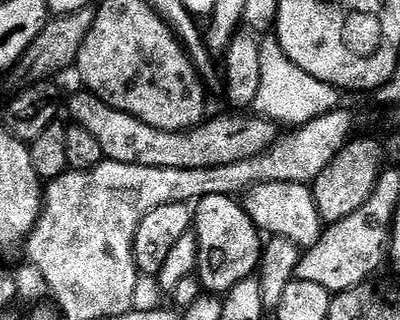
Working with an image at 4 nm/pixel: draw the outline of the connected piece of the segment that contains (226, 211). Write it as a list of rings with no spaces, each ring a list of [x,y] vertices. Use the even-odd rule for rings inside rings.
[[[210,194],[195,201],[194,231],[198,238],[198,275],[209,293],[227,294],[259,269],[262,233],[239,199]]]

